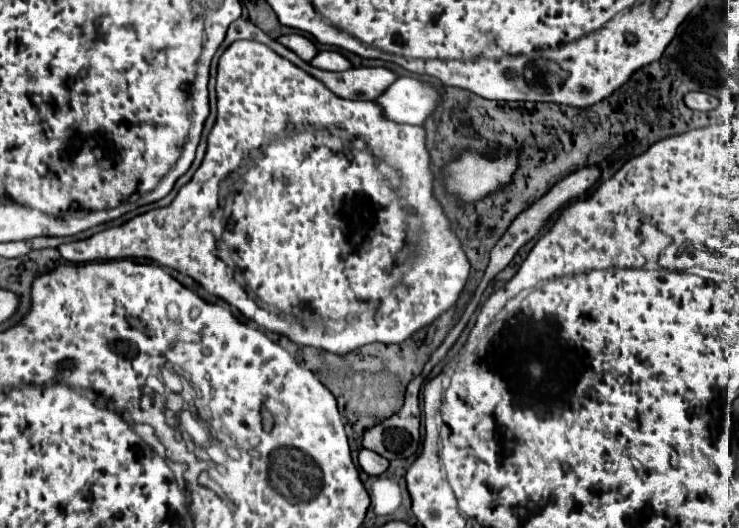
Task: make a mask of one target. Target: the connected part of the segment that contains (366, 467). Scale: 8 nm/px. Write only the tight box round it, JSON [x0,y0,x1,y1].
[358,448,388,476]

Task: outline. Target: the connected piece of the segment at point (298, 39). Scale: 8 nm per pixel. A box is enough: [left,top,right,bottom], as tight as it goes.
[278,34,318,62]

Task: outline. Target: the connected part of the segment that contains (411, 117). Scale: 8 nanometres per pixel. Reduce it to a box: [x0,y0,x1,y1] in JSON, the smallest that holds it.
[376,78,440,124]

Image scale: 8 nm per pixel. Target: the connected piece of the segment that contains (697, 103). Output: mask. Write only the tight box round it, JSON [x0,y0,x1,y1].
[684,92,718,112]

